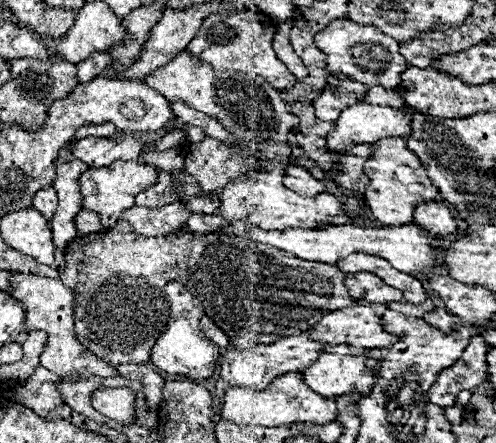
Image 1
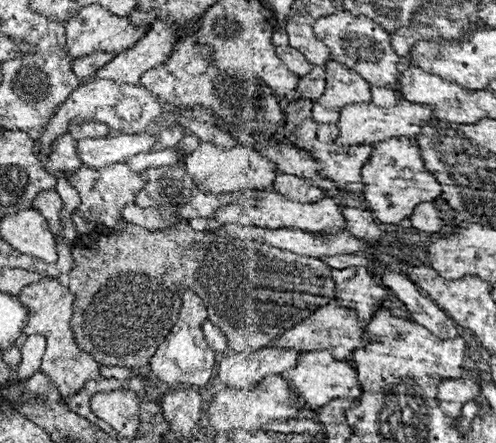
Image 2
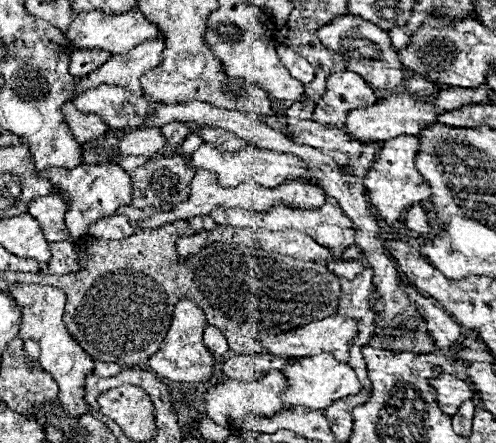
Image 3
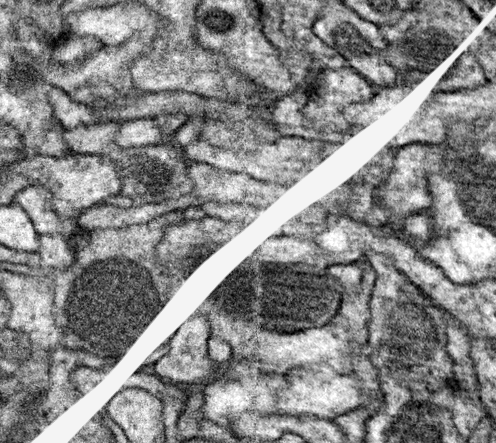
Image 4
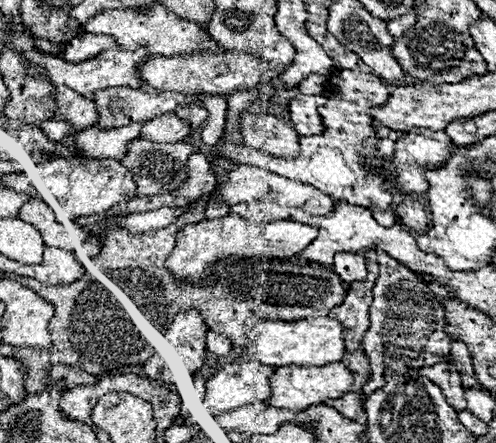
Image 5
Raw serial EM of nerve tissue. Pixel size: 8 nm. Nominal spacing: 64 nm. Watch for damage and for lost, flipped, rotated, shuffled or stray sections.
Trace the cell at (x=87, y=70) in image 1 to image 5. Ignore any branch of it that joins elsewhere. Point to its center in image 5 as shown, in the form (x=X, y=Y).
(x=83, y=48)

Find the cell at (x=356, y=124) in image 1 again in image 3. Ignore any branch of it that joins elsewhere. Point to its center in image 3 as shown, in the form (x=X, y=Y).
(x=399, y=115)

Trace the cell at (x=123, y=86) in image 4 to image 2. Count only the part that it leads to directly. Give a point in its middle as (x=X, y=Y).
(x=155, y=49)

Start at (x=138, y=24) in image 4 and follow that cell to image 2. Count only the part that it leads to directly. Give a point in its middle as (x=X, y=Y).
(x=93, y=30)

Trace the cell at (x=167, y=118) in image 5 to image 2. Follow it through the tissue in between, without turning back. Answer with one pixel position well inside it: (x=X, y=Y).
(x=96, y=154)

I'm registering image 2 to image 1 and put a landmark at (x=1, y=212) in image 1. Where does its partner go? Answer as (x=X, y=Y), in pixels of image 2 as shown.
(x=3, y=209)

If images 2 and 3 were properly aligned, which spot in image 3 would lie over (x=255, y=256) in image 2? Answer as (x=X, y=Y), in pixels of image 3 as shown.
(x=257, y=259)

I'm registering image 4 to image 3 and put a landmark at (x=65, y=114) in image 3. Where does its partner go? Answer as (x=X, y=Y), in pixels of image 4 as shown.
(x=57, y=106)

